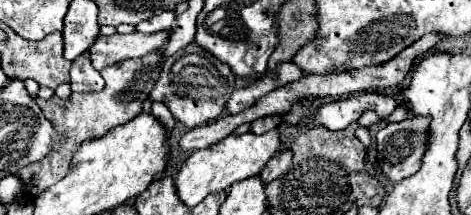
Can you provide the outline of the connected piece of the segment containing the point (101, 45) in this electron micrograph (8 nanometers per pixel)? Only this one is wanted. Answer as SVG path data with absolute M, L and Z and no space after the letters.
M160 31L152 35L144 33L130 33L130 35L110 35L110 37L98 37L94 45L90 47L90 57L92 65L102 71L108 65L126 61L126 59L136 59L144 57L152 51L160 51L164 43L168 41L170 31Z

